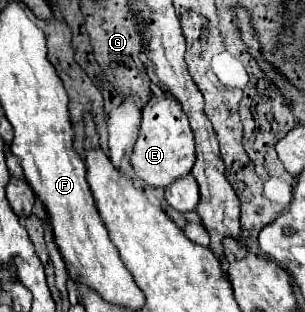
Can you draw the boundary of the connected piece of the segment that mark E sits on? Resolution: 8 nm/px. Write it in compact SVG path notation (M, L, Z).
M163 93L161 97L151 95L147 105L143 107L139 137L131 153L131 165L135 169L135 175L143 179L147 185L167 187L175 179L189 175L193 163L195 163L193 133L181 105L177 105L177 101L169 97L169 93Z

